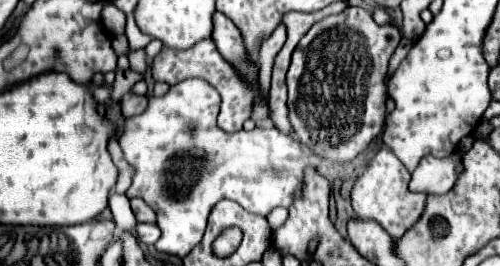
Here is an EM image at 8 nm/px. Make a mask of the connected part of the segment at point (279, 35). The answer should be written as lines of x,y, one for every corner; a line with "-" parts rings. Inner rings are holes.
278,25
274,33
262,41
258,61
260,61
260,90
263,95
268,95
271,85
272,63
276,53
282,49
286,41
286,29
284,25

